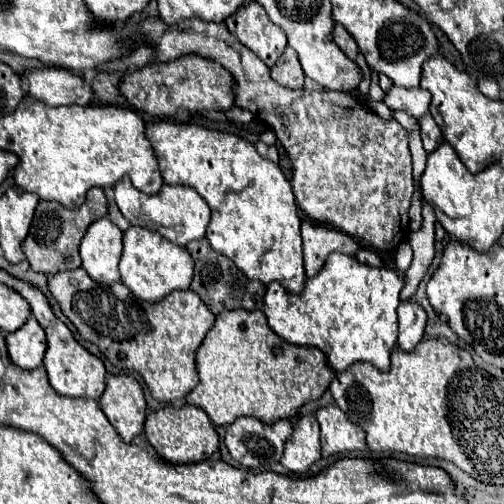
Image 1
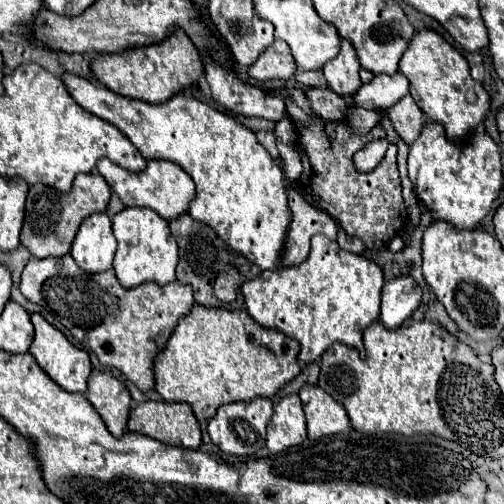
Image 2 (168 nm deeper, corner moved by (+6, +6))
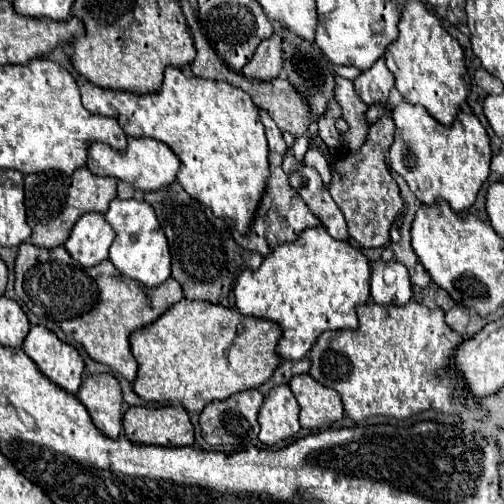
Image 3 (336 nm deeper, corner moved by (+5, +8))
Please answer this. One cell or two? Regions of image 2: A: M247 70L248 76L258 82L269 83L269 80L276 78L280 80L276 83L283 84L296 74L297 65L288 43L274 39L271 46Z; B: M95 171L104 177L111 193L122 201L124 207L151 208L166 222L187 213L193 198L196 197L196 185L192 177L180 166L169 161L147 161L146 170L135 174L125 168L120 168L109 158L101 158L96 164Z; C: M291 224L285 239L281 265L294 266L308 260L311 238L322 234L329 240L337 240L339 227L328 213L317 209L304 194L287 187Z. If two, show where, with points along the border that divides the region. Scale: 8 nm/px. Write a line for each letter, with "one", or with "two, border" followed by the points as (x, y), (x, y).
A: one
B: one
C: one

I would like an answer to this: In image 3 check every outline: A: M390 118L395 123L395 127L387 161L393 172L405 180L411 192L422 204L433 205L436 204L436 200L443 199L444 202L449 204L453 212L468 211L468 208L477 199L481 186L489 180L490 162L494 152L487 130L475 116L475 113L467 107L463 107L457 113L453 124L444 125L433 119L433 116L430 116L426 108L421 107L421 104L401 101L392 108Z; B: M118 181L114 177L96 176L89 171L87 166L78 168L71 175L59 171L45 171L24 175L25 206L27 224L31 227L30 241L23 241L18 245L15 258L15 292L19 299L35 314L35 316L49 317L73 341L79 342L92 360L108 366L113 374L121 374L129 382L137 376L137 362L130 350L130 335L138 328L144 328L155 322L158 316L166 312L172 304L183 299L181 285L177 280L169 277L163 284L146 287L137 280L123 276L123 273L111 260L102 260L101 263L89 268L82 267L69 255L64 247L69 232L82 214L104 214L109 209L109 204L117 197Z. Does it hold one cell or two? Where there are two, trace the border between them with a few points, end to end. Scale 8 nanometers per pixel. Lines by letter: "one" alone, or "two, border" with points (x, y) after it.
A: one
B: two, border (30, 241), (37, 246), (48, 248), (63, 245)

